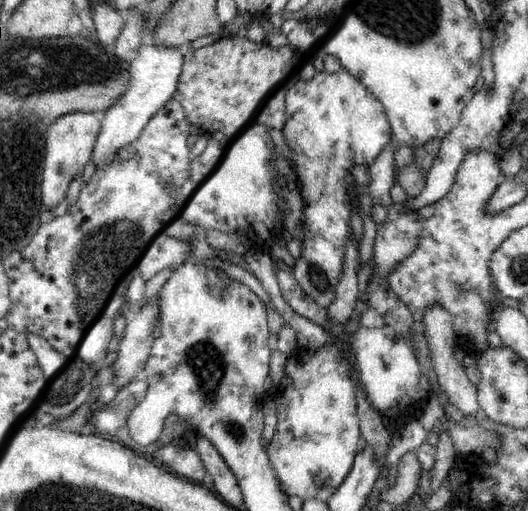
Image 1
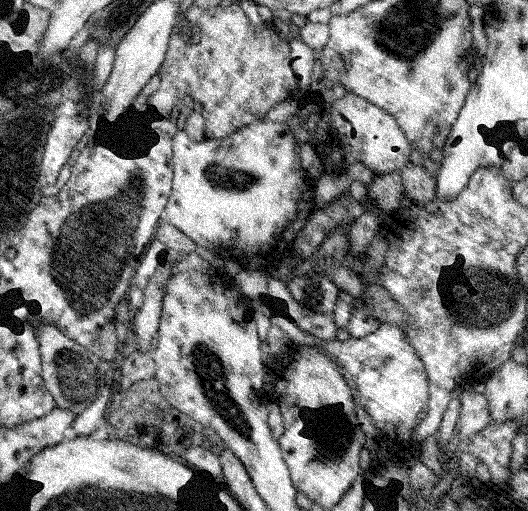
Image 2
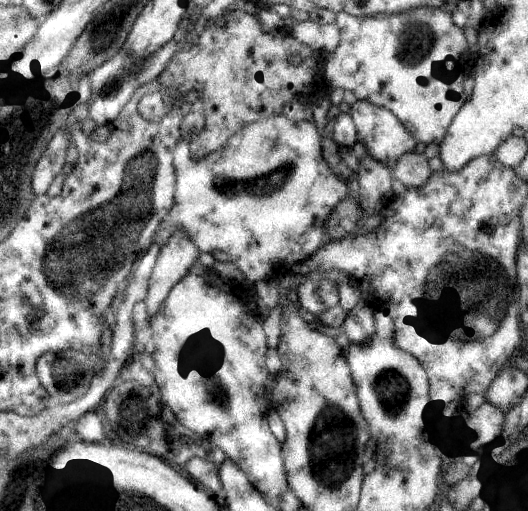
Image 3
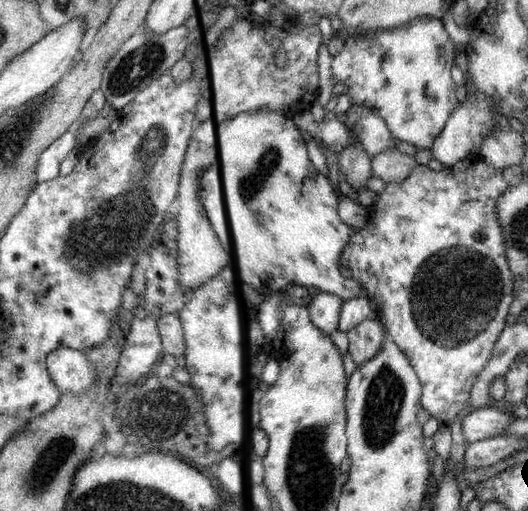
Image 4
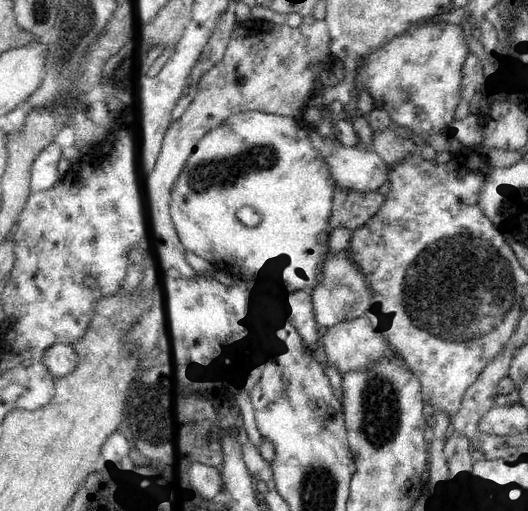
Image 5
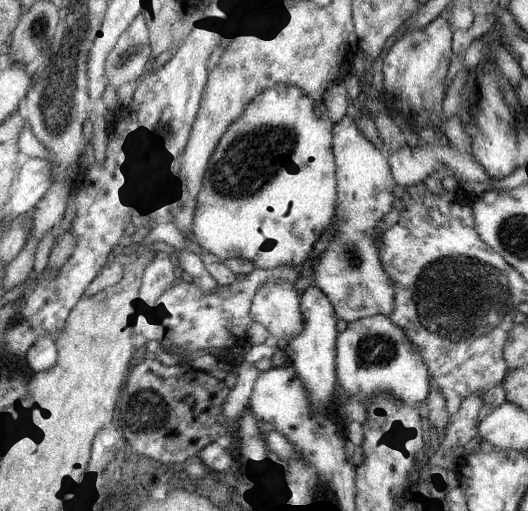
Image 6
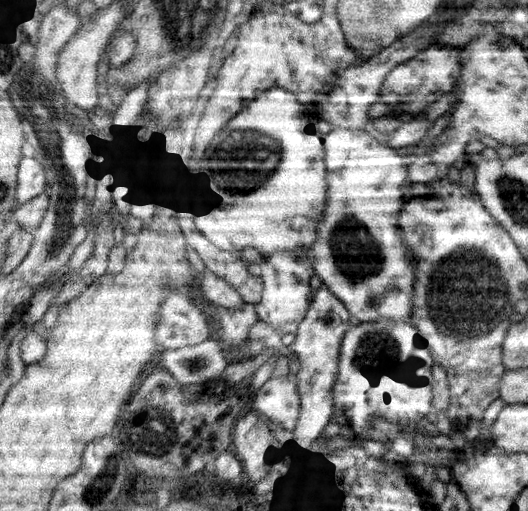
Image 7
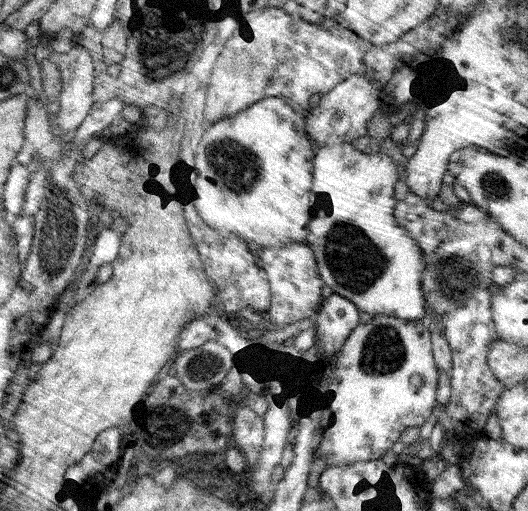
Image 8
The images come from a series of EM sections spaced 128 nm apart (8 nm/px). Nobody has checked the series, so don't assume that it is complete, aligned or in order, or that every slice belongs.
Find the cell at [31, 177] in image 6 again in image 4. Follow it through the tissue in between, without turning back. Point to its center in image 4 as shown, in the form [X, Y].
[48, 163]

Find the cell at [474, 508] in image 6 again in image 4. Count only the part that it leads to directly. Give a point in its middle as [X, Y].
[516, 488]

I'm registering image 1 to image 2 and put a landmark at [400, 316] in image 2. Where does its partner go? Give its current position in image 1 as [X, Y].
[394, 309]

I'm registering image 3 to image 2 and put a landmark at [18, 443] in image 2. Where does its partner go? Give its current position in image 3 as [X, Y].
[12, 439]

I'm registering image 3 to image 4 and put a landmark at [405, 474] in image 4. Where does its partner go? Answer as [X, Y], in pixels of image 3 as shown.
[421, 469]

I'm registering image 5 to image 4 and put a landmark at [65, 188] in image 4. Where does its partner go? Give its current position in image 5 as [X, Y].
[67, 192]

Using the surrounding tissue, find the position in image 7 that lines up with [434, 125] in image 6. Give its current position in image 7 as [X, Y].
[446, 119]

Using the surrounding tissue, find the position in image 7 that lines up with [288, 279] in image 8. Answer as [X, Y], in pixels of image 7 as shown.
[281, 272]

